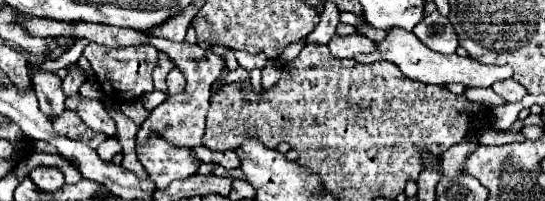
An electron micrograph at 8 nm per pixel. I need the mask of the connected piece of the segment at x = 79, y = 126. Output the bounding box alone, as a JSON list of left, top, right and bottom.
[52,110,108,148]

